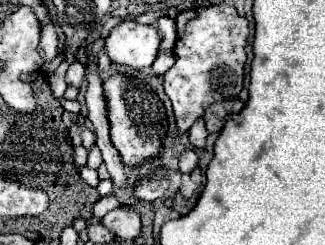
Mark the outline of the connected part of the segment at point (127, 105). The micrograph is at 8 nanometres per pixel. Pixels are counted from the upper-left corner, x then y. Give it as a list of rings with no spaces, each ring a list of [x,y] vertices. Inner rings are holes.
[[[114,75],[104,81],[104,97],[108,103],[110,139],[118,149],[122,163],[128,167],[140,167],[144,161],[156,159],[162,153],[162,143],[168,135],[168,123],[164,107],[158,103],[158,95],[154,95],[150,85],[126,75]]]

